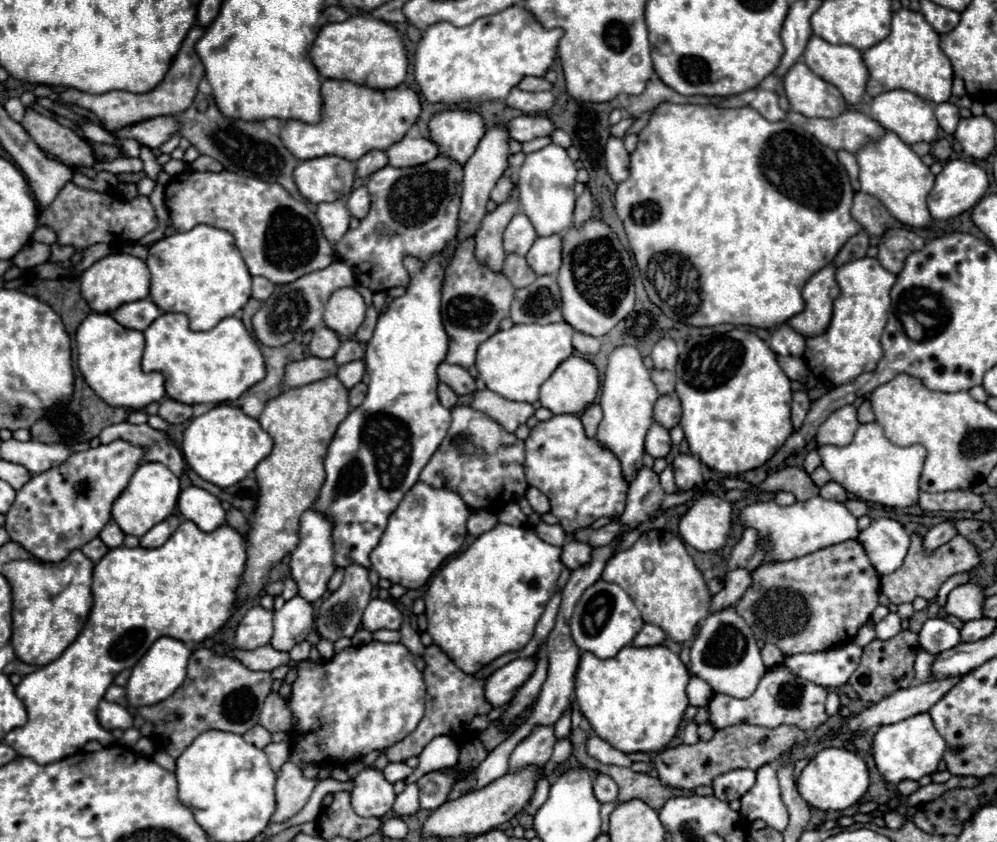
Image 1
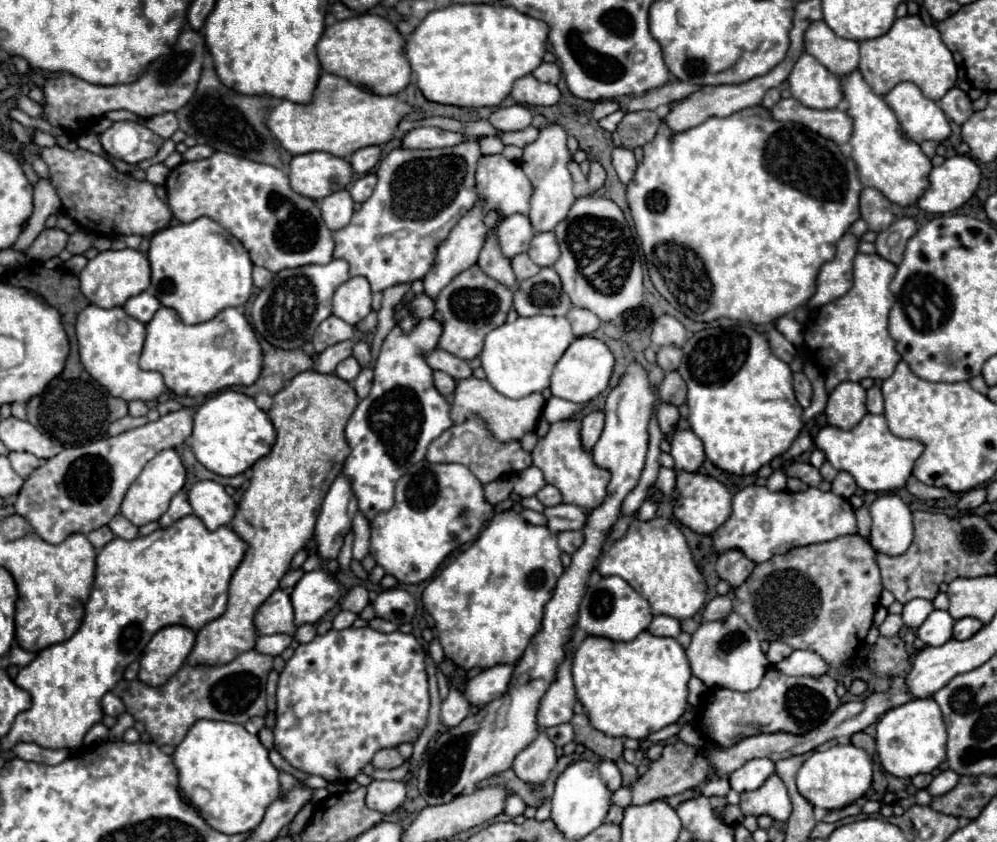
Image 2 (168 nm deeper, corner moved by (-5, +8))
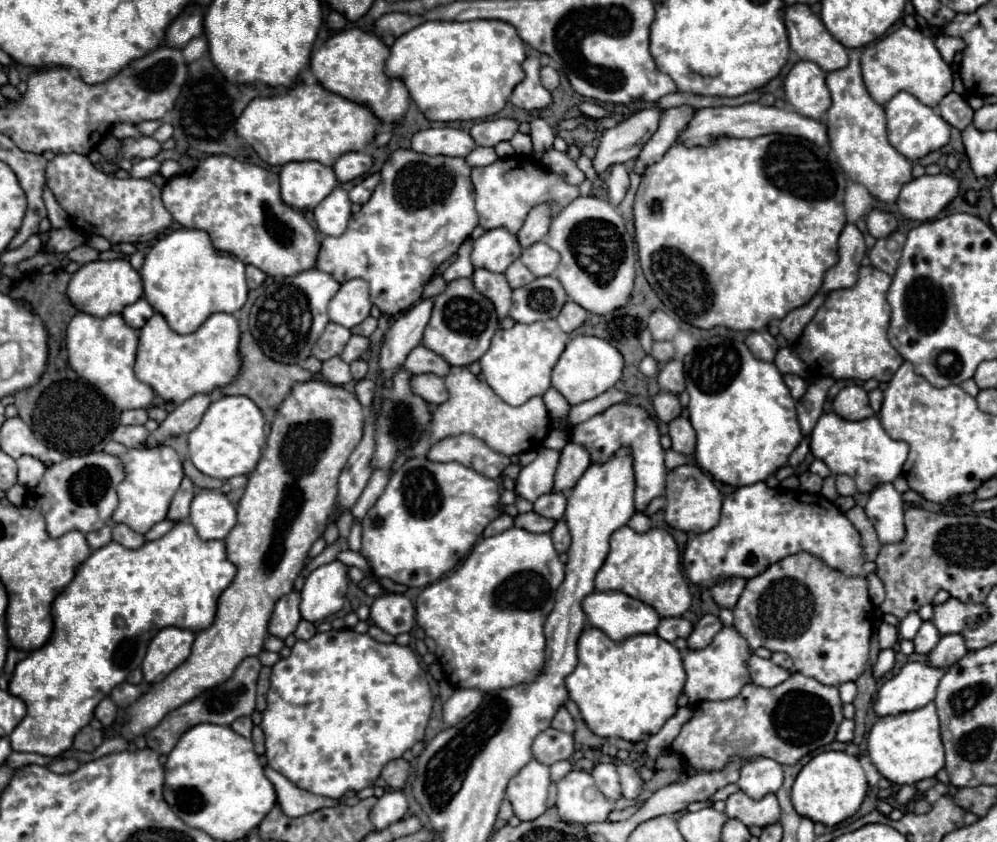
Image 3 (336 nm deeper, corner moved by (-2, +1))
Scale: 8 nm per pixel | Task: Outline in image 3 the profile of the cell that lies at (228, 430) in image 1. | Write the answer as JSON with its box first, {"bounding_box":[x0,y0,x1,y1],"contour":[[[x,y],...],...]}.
{"bounding_box":[188,397,266,481],"contour":[[[222,397],[208,407],[200,425],[188,433],[188,443],[190,459],[204,475],[222,481],[236,475],[248,475],[250,471],[254,471],[262,455],[260,445],[266,443],[264,415],[248,397]]]}

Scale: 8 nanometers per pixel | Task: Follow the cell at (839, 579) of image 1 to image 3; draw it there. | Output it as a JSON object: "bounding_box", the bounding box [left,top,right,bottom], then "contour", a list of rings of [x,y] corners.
{"bounding_box":[734,553,874,687],"contour":[[[808,553],[790,555],[768,567],[766,573],[746,583],[744,593],[734,609],[734,627],[748,641],[750,649],[766,647],[770,651],[784,651],[792,657],[794,669],[824,685],[840,687],[842,683],[856,681],[868,667],[868,647],[872,633],[874,605],[868,595],[866,577],[846,577]]]}

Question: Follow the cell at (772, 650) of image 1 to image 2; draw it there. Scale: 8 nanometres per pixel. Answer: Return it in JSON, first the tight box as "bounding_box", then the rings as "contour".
{"bounding_box":[767,642,793,664],"contour":[[[771,642],[769,650],[767,650],[767,660],[769,660],[771,664],[777,664],[777,662],[781,662],[783,658],[787,658],[791,652],[793,652],[793,650],[791,650],[785,642]]]}

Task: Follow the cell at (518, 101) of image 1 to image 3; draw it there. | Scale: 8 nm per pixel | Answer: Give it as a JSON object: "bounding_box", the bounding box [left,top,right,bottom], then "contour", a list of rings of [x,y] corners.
{"bounding_box":[510,55,552,111],"contour":[[[528,55],[526,61],[522,63],[522,69],[526,77],[516,85],[510,101],[526,111],[544,109],[552,101],[552,97],[550,91],[546,91],[540,83],[540,59],[536,55]]]}

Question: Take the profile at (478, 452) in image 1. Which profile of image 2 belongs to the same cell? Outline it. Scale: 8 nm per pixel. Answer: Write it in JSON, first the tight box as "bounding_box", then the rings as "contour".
{"bounding_box":[427,416,531,484],"contour":[[[469,416],[465,422],[451,426],[439,438],[435,438],[427,448],[427,460],[433,464],[465,464],[481,484],[489,484],[503,476],[515,476],[531,466],[531,454],[521,448],[519,440],[495,440],[485,420],[479,416]]]}

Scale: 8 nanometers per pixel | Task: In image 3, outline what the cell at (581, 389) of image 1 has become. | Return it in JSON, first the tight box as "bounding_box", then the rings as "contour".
{"bounding_box":[552,335,624,405],"contour":[[[576,335],[560,355],[554,371],[552,371],[552,387],[558,389],[570,405],[578,405],[582,401],[594,399],[614,387],[614,383],[622,377],[624,369],[624,357],[622,353],[610,345],[608,341],[600,337],[588,337],[588,335]]]}

